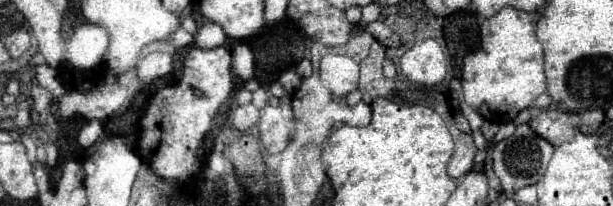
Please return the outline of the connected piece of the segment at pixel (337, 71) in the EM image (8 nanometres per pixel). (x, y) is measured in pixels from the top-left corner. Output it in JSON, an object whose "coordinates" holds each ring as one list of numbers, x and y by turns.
{"coordinates":[[327,54,321,58,321,82,337,96,347,96,357,88,359,62,349,56]]}

